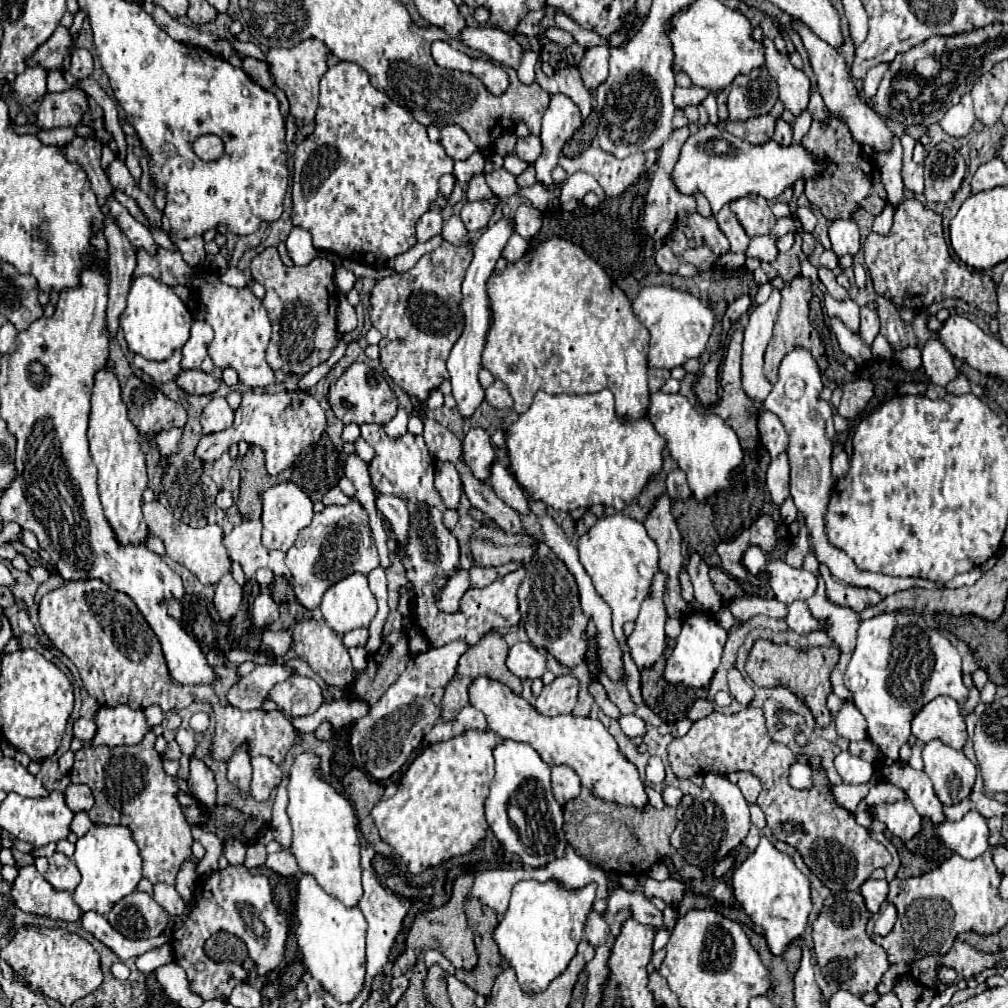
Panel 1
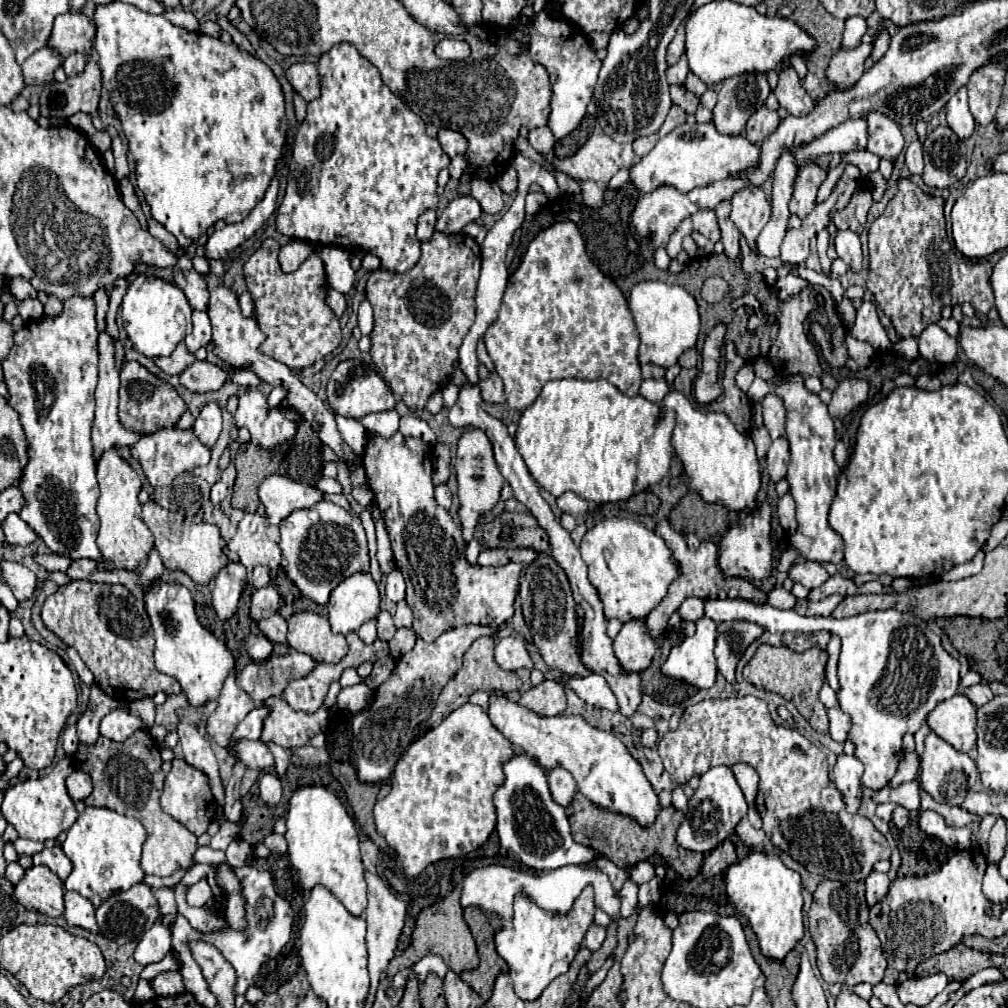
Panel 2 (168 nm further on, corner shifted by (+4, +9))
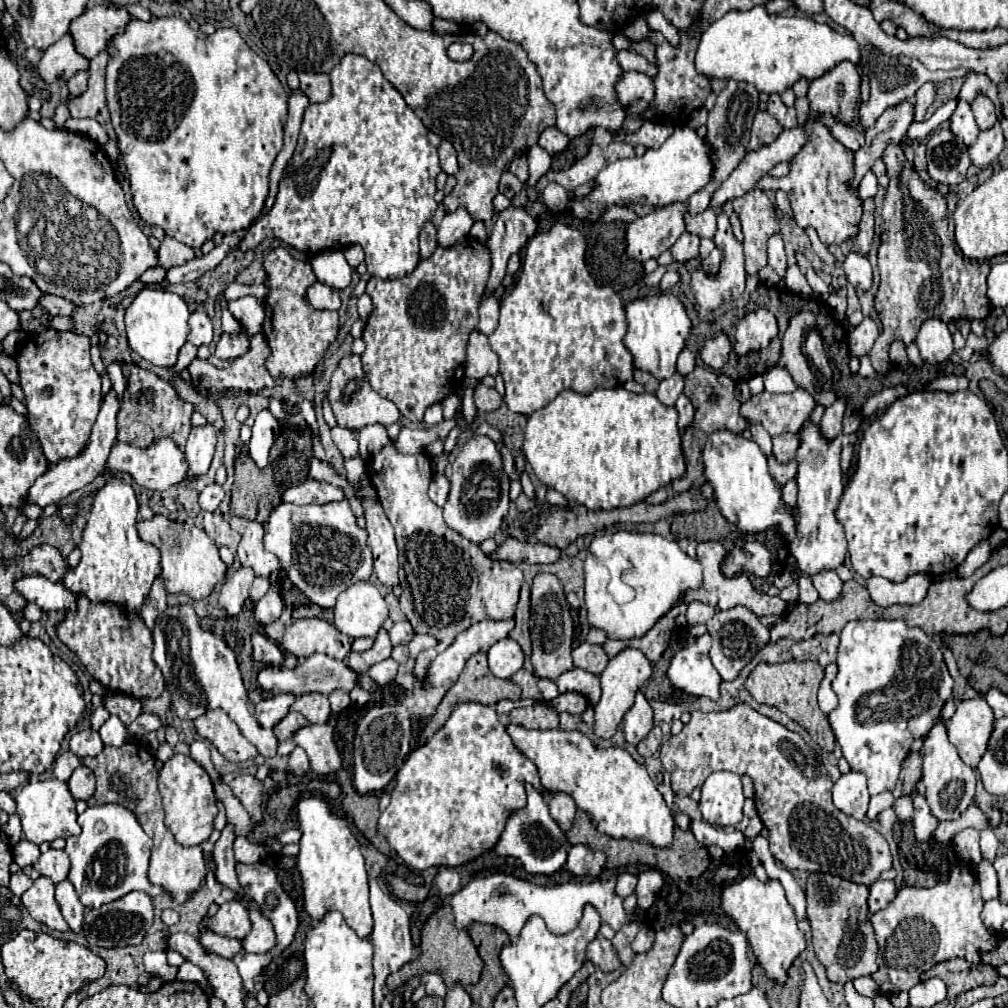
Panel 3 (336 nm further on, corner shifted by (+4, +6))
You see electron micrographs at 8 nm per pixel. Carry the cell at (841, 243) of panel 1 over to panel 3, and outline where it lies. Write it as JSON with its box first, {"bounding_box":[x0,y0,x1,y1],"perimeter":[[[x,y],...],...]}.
{"bounding_box":[843,251,871,291],"perimeter":[[[849,251],[843,261],[843,269],[847,275],[847,281],[857,289],[857,291],[867,291],[871,287],[871,265],[865,255],[859,255],[855,251]]]}

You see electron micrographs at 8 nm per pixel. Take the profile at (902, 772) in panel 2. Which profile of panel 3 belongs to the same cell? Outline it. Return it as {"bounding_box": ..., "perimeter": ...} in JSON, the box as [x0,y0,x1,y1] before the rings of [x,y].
{"bounding_box":[867,791,895,819],"perimeter":[[[883,791],[883,793],[879,793],[879,795],[873,795],[871,801],[869,801],[867,817],[869,817],[869,819],[875,819],[877,813],[881,813],[881,811],[887,809],[887,807],[891,807],[893,801],[895,801],[895,797],[893,797],[891,791]]]}

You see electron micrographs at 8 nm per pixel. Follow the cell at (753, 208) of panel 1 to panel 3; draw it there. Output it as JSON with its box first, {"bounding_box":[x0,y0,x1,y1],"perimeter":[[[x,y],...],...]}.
{"bounding_box":[733,189,779,275],"perimeter":[[[753,189],[747,195],[733,199],[733,209],[743,225],[745,269],[749,275],[757,273],[767,263],[767,237],[779,231],[779,221],[773,203],[761,189]]]}

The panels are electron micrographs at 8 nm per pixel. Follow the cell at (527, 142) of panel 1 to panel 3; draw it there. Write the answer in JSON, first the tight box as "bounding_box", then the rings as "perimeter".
{"bounding_box":[539,127,569,155],"perimeter":[[[547,127],[547,129],[539,135],[539,145],[541,145],[547,153],[551,153],[551,155],[561,153],[561,151],[567,147],[567,143],[569,143],[569,139],[567,139],[557,127]]]}

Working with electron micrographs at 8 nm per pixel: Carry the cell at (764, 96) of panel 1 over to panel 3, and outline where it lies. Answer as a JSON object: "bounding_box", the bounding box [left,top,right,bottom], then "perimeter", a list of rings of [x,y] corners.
{"bounding_box":[689,79,759,215],"perimeter":[[[731,79],[731,81],[727,81],[727,87],[717,95],[717,103],[709,111],[707,135],[705,135],[705,139],[715,147],[715,157],[713,157],[715,171],[713,171],[711,183],[689,199],[689,213],[691,215],[697,215],[697,213],[701,213],[701,211],[705,211],[709,207],[713,191],[731,175],[731,171],[745,157],[745,153],[747,153],[747,139],[749,139],[751,123],[753,123],[753,117],[755,117],[757,109],[759,109],[759,91],[751,83],[743,83],[743,81],[733,81]]]}

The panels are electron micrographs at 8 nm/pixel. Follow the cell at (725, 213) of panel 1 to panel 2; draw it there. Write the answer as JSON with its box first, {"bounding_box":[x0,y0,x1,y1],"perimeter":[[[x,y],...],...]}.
{"bounding_box":[715,200,741,260],"perimeter":[[[725,200],[723,204],[719,204],[719,208],[715,208],[717,218],[719,218],[719,228],[721,228],[721,242],[725,246],[725,256],[735,260],[739,256],[739,238],[741,232],[737,230],[737,226],[731,222],[729,212],[731,212],[731,204]]]}

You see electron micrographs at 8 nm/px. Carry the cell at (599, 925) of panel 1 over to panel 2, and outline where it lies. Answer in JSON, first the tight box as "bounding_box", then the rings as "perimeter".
{"bounding_box":[585,924,605,952],"perimeter":[[[591,924],[591,928],[587,930],[587,936],[585,936],[585,946],[591,952],[595,952],[595,950],[601,948],[603,940],[605,940],[605,928],[603,926],[597,926],[597,924]]]}

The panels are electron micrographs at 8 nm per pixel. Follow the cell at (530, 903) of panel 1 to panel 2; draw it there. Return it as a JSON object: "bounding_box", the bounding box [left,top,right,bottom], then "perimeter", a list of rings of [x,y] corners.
{"bounding_box":[495,886,595,1000],"perimeter":[[[587,886],[581,896],[575,900],[575,906],[567,916],[547,916],[541,908],[531,904],[525,896],[515,898],[515,914],[513,926],[503,928],[495,934],[497,954],[509,964],[509,976],[515,986],[515,994],[521,1000],[537,1000],[541,992],[555,980],[557,976],[569,970],[575,954],[581,948],[587,928],[593,924],[595,904],[593,904],[593,888]]]}

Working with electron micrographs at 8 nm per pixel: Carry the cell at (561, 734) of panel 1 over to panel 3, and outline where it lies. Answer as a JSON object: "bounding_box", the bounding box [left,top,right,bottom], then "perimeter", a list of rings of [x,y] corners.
{"bounding_box":[507,723,673,847],"perimeter":[[[507,723],[507,733],[513,745],[535,763],[541,785],[547,791],[569,793],[577,807],[589,815],[595,829],[615,839],[631,839],[655,847],[667,847],[673,839],[673,815],[665,805],[663,795],[647,775],[645,767],[637,763],[623,747],[599,749],[581,731],[563,729],[527,729]]]}

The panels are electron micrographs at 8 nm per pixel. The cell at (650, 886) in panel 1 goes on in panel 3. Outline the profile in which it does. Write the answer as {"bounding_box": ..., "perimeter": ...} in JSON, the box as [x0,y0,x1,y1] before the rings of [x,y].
{"bounding_box":[617,873,637,897],"perimeter":[[[621,873],[619,877],[617,877],[617,895],[621,895],[621,897],[627,897],[627,895],[631,895],[633,891],[635,891],[635,887],[637,887],[637,875],[631,875],[631,873]]]}

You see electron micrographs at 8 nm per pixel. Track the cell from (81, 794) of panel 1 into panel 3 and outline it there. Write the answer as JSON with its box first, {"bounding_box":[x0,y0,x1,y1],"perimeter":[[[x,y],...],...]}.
{"bounding_box":[67,765,95,799],"perimeter":[[[85,765],[77,767],[71,775],[71,779],[67,781],[69,785],[69,791],[73,795],[73,799],[89,799],[93,793],[95,793],[95,777],[93,777],[93,771],[87,769]]]}

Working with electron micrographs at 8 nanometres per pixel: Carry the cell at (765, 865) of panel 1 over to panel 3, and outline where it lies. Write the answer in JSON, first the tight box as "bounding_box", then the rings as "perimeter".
{"bounding_box":[721,875,805,983],"perimeter":[[[755,875],[733,881],[723,889],[721,907],[737,923],[739,931],[747,935],[747,941],[765,973],[777,983],[783,983],[787,979],[787,969],[805,949],[805,937],[797,927],[795,911],[785,899],[785,889],[781,881],[769,879],[767,883],[763,883]]]}

